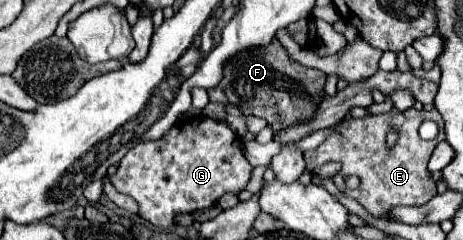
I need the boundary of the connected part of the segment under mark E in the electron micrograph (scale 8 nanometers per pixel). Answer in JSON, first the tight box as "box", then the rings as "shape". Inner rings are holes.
{"box":[305,109,443,219],"shape":[[[407,109],[407,111],[389,111],[383,115],[373,115],[365,119],[351,119],[339,123],[339,133],[327,137],[317,149],[305,151],[305,169],[315,171],[317,163],[329,163],[339,161],[341,171],[335,173],[331,179],[337,185],[337,189],[357,199],[359,203],[374,217],[387,219],[387,213],[396,206],[421,206],[437,195],[435,183],[429,183],[427,179],[427,161],[437,147],[439,141],[443,141],[443,119],[437,109],[433,109],[433,121],[439,123],[439,135],[433,141],[423,141],[417,133],[419,125],[429,117],[427,111]],[[389,131],[395,131],[399,135],[397,143],[387,149],[385,137]],[[345,175],[359,175],[361,185],[355,191],[349,191],[343,183]]]}

